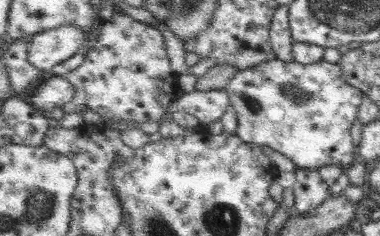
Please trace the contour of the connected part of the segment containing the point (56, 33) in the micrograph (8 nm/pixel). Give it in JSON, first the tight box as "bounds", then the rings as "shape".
{"bounds":[29,24,88,75],"shape":[[[74,24],[45,30],[31,37],[29,62],[35,68],[51,75],[55,64],[61,64],[67,58],[78,54],[88,39],[87,33]]]}

